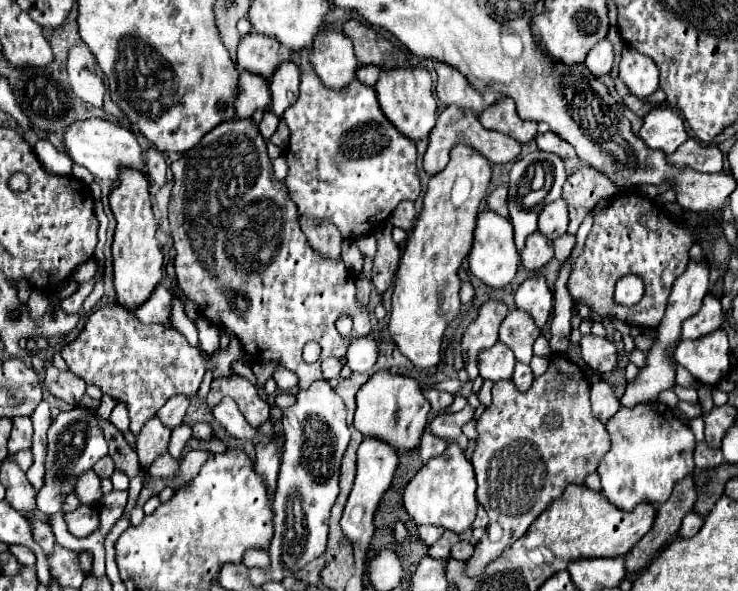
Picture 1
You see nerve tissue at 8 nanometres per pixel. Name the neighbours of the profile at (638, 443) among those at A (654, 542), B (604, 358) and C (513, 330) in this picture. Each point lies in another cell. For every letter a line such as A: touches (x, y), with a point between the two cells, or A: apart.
A: touches (672, 489)
B: apart
C: apart

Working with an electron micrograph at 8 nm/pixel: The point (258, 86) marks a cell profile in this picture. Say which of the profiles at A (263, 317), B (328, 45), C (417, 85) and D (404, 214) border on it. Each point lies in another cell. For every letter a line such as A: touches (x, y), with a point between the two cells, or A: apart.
A: touches (243, 118)
B: apart
C: apart
D: apart

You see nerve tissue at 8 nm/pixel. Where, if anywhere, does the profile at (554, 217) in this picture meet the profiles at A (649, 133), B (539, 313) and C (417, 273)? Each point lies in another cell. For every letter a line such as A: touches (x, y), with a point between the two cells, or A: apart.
A: apart
B: apart
C: apart

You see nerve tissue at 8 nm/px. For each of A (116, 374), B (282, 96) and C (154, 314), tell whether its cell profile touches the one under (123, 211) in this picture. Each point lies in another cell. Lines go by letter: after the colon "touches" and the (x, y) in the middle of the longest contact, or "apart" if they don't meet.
A: touches (124, 307)
B: apart
C: touches (148, 297)

